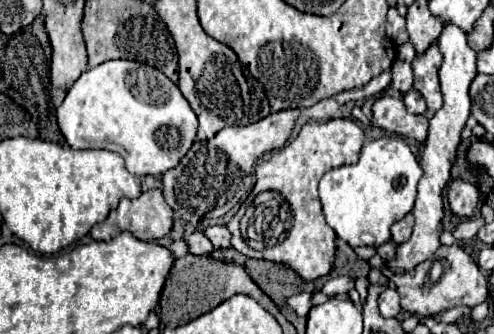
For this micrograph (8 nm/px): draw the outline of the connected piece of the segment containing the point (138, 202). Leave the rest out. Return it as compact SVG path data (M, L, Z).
M150 189L136 199L120 199L118 209L112 211L108 215L108 219L98 225L98 241L110 241L112 237L120 235L122 231L130 231L140 239L154 241L154 239L168 235L170 227L172 227L172 209L166 205L160 189Z

